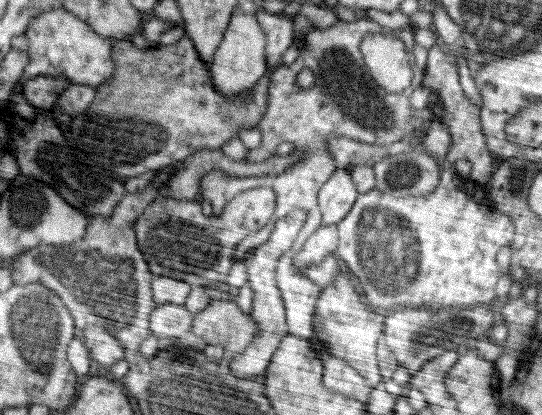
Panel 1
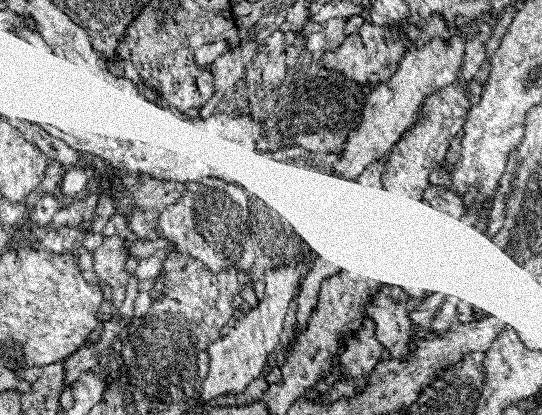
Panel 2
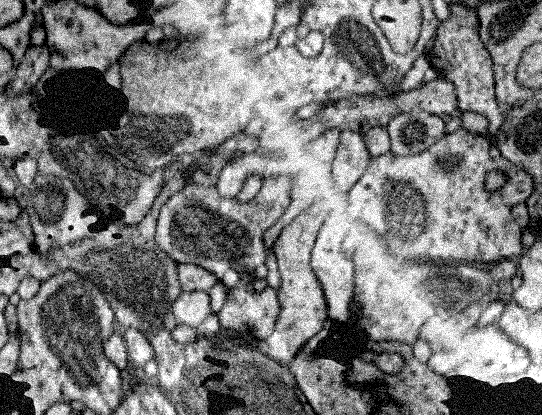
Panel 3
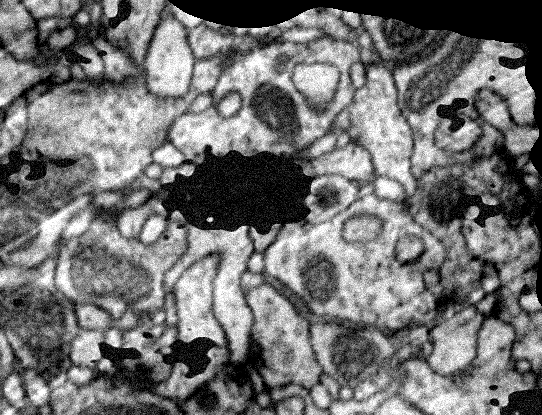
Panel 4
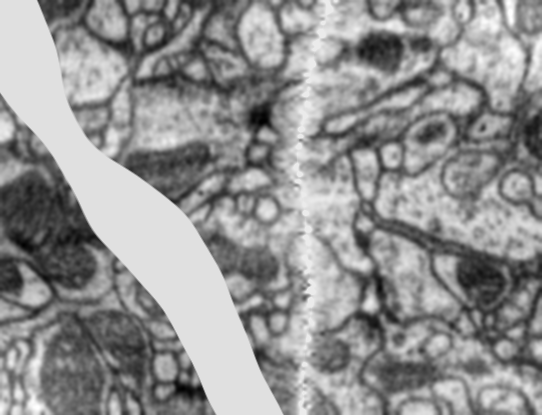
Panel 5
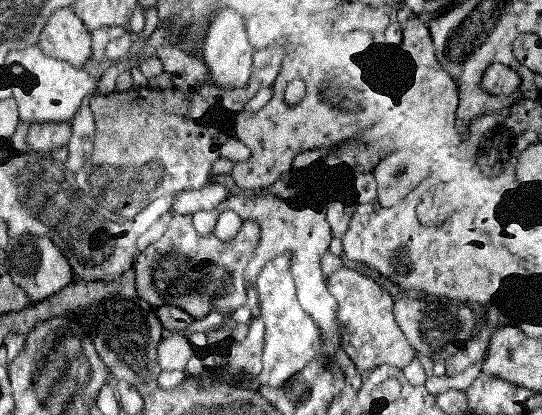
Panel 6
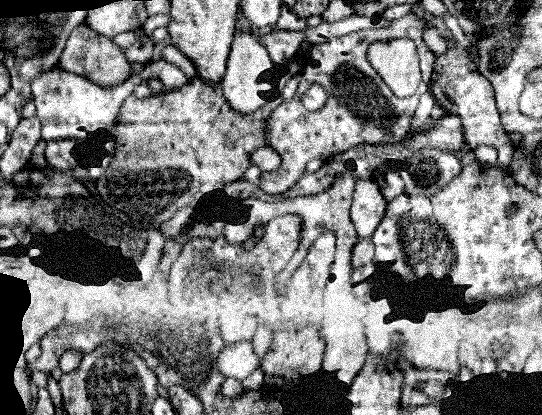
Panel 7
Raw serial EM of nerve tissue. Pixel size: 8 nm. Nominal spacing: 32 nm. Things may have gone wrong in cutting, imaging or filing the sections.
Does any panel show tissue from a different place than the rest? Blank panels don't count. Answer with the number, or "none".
2

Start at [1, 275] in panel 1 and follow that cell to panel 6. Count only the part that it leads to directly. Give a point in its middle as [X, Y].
[13, 344]

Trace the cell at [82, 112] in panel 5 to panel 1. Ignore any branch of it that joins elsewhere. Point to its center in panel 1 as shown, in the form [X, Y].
[41, 93]

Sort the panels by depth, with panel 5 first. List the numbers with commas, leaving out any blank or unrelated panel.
5, 6, 4, 3, 7, 1

